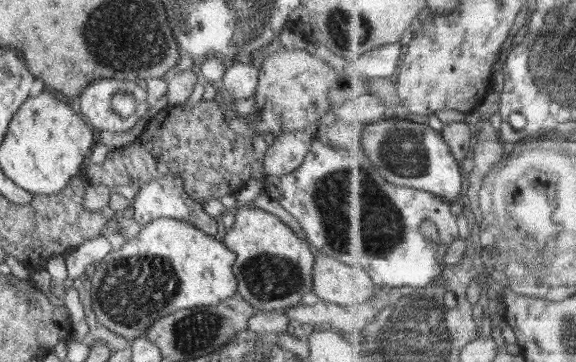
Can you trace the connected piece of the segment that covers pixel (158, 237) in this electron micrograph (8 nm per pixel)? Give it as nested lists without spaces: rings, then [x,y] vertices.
[[[159,218],[151,220],[149,224],[146,224],[142,231],[136,238],[132,240],[127,240],[127,242],[117,250],[110,251],[99,263],[95,263],[93,268],[90,270],[88,276],[91,279],[91,288],[90,296],[92,302],[92,310],[96,316],[96,320],[108,330],[112,330],[114,334],[120,334],[126,338],[129,342],[132,342],[138,337],[142,337],[144,332],[160,320],[164,316],[170,316],[178,310],[184,310],[194,307],[203,307],[203,306],[216,306],[226,300],[236,292],[238,288],[238,280],[232,272],[232,264],[236,260],[236,254],[232,252],[228,247],[226,247],[223,242],[216,240],[214,237],[210,237],[208,234],[205,234],[203,231],[200,231],[198,228],[195,228],[192,224],[188,224],[181,220],[176,220],[172,218]]]

